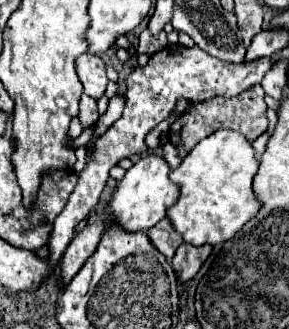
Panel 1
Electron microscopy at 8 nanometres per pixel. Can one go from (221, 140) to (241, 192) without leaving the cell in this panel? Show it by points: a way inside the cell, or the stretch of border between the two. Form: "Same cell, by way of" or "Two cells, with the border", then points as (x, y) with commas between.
Same cell, by way of (233, 182)

